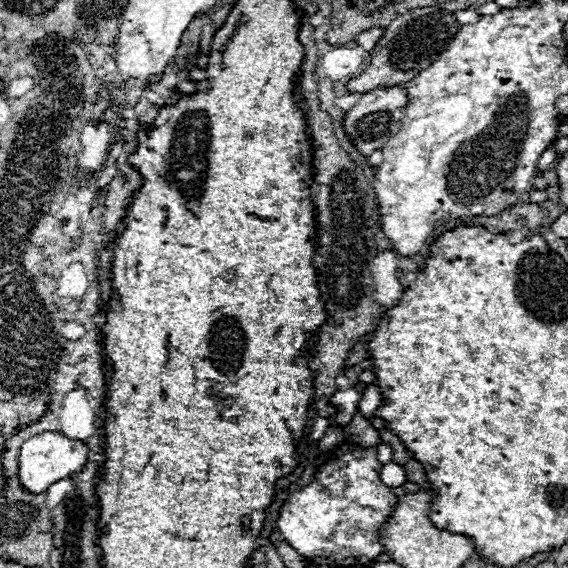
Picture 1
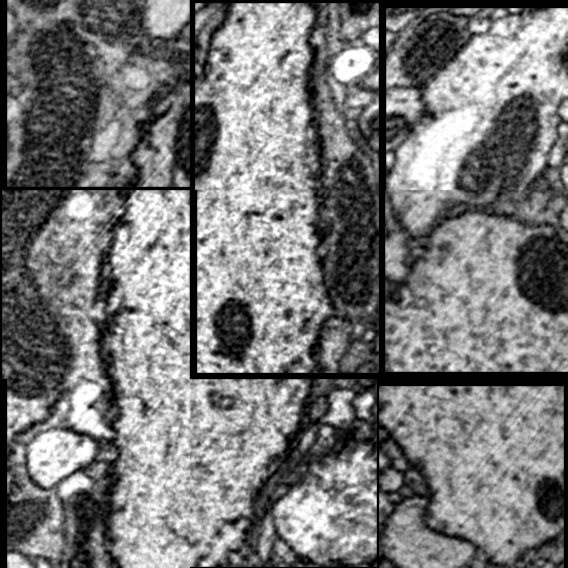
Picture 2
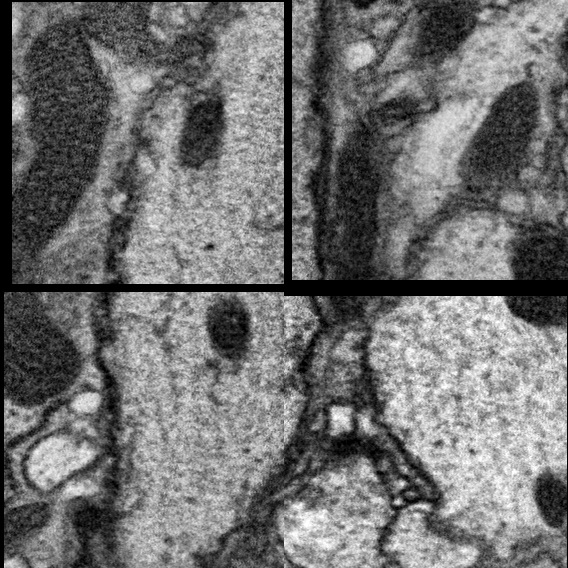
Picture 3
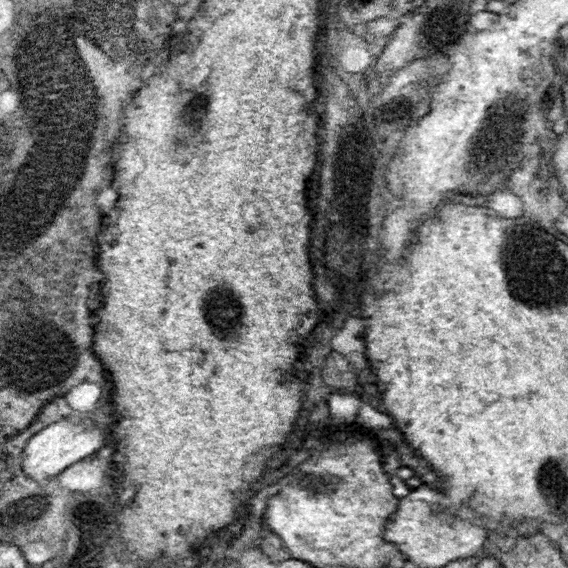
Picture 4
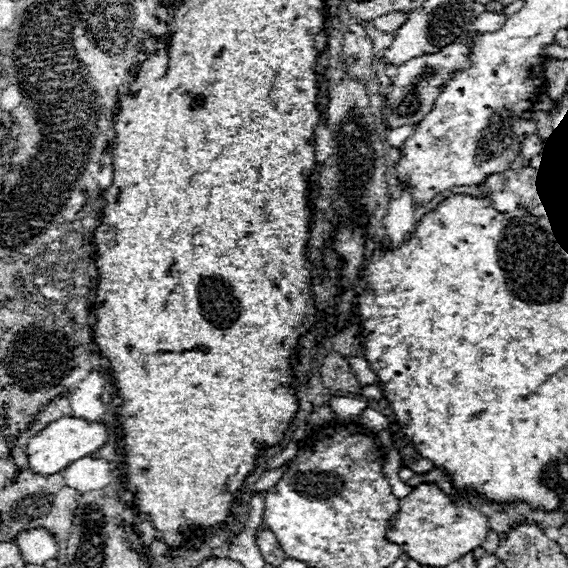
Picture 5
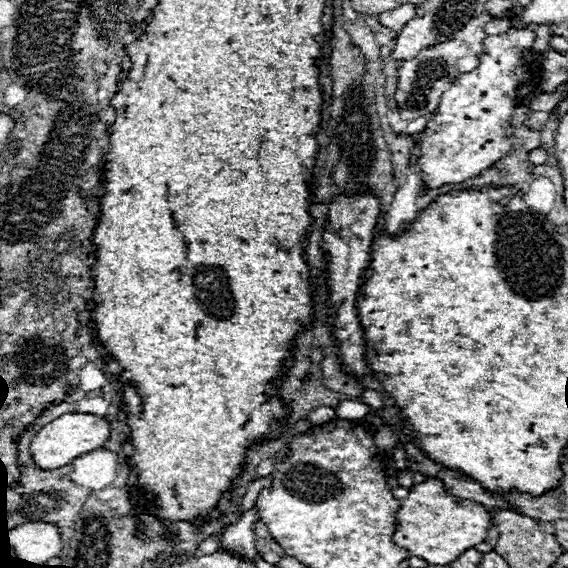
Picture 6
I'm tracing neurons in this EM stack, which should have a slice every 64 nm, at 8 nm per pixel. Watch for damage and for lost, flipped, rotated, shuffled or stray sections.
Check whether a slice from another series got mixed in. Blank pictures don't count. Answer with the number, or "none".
none

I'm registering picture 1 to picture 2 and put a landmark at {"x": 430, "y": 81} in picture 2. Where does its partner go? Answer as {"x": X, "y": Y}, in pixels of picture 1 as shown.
{"x": 423, "y": 74}

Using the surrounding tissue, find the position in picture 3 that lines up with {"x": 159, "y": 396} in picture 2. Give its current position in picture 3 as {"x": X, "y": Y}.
{"x": 157, "y": 403}

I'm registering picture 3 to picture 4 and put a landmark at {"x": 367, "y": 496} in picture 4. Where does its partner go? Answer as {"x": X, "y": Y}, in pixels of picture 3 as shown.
{"x": 366, "y": 507}

